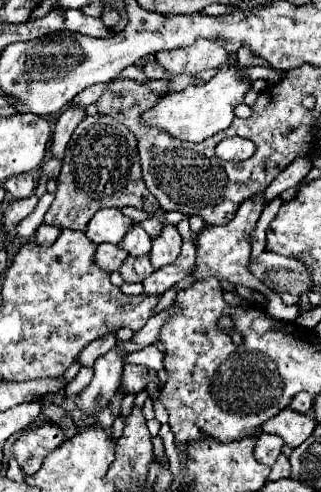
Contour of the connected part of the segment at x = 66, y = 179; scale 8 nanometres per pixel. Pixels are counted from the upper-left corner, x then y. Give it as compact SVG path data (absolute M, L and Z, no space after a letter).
M93 114L75 128L69 140L61 174L57 176L57 194L45 214L45 224L83 232L97 210L119 206L133 206L147 214L159 210L157 198L149 194L143 182L133 132L109 114Z

